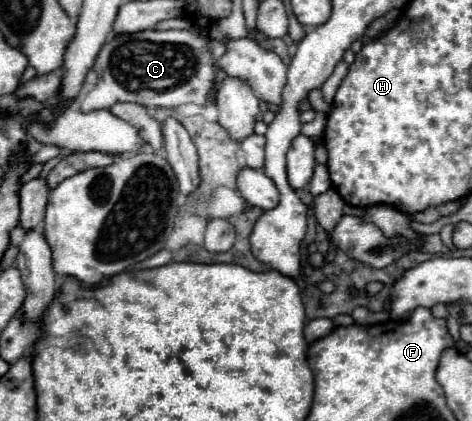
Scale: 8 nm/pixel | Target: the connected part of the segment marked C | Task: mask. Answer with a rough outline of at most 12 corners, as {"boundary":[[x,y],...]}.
{"boundary":[[140,31],[100,49],[82,111],[212,105],[208,37]]}

